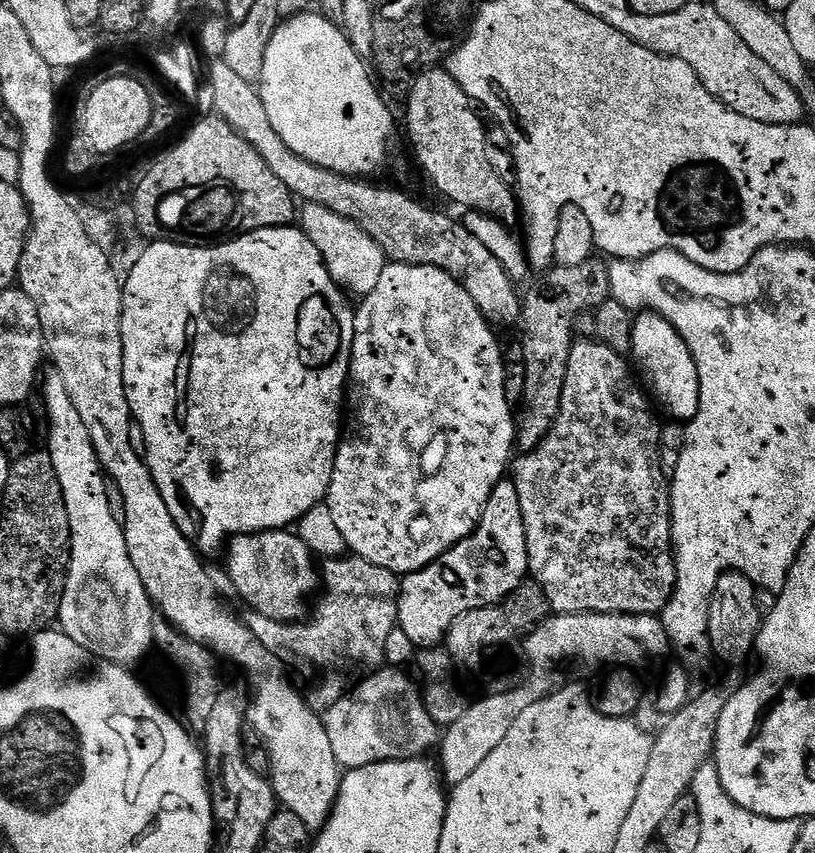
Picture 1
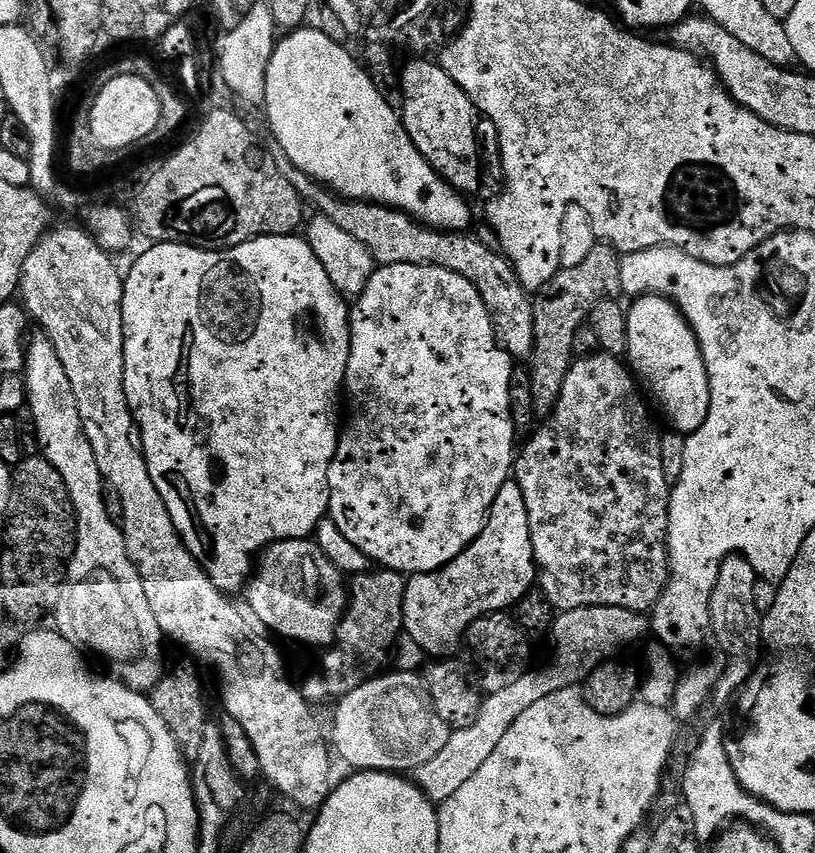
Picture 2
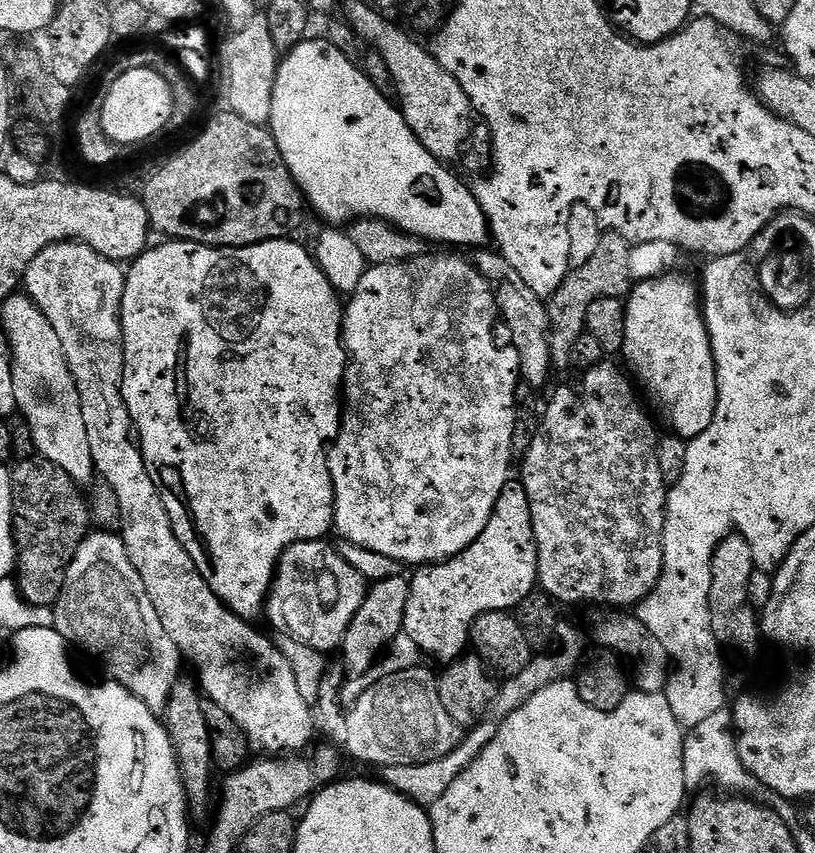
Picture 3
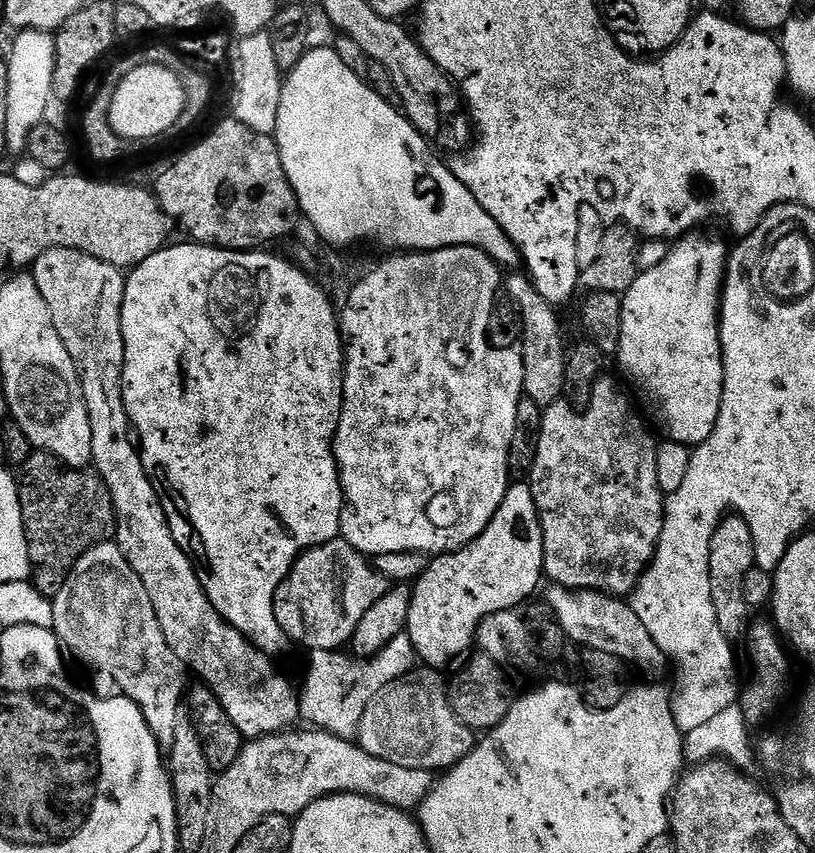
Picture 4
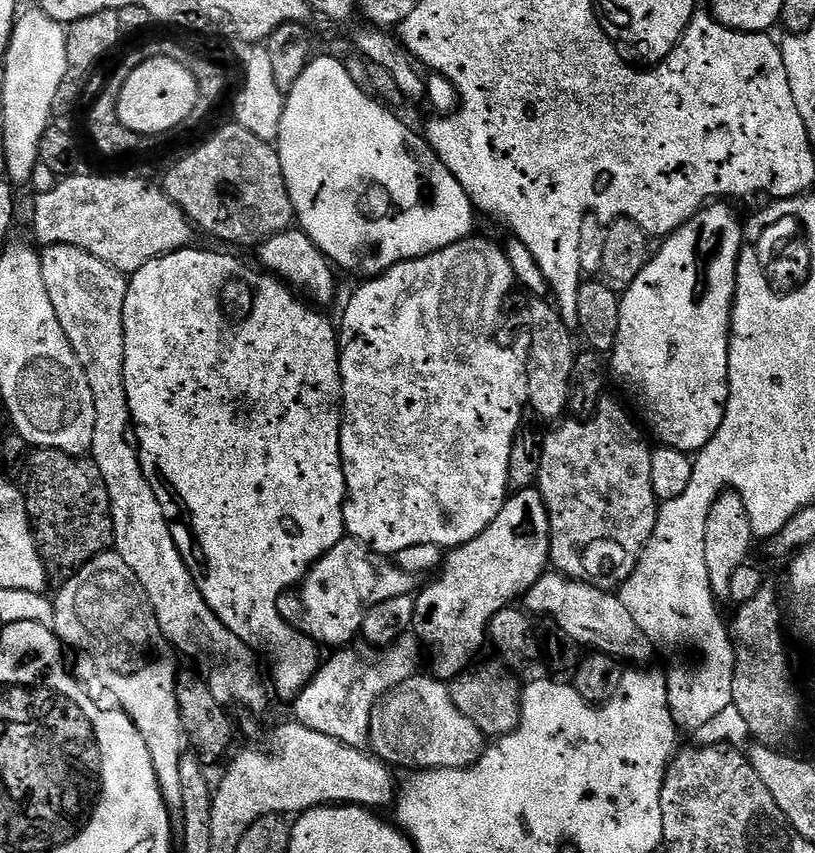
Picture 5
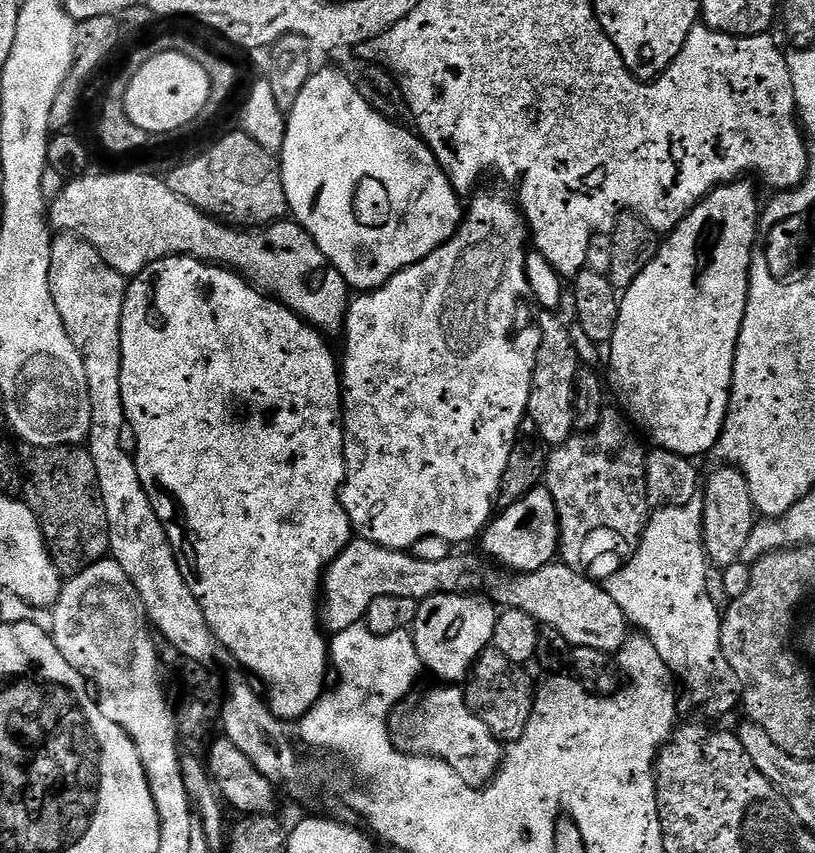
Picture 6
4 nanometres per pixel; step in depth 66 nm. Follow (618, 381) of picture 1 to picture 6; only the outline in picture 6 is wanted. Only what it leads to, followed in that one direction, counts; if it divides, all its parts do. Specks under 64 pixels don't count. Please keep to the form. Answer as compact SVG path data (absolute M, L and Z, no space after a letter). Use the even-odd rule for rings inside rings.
M605 411L597 428L592 432L574 434L566 443L555 445L549 451L543 479L550 498L554 498L560 523L559 559L567 568L573 568L575 572L591 577L597 582L605 581L608 576L623 567L625 561L631 559L639 548L640 539L650 517L650 505L646 494L648 458L646 447L644 448L645 441L638 435L629 417L623 411L615 411Z

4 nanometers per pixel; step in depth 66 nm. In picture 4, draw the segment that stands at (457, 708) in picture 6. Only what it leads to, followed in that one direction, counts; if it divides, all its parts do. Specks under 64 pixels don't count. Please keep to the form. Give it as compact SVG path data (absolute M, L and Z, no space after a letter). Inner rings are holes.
M424 666L421 672L409 670L382 690L378 690L378 694L374 694L374 698L362 714L358 743L361 748L374 754L374 758L386 758L386 762L406 766L406 770L426 770L440 774L460 763L461 760L465 760L476 747L478 736L454 714L448 701L445 681L443 679L440 681L439 674L431 672L428 668L431 667Z

